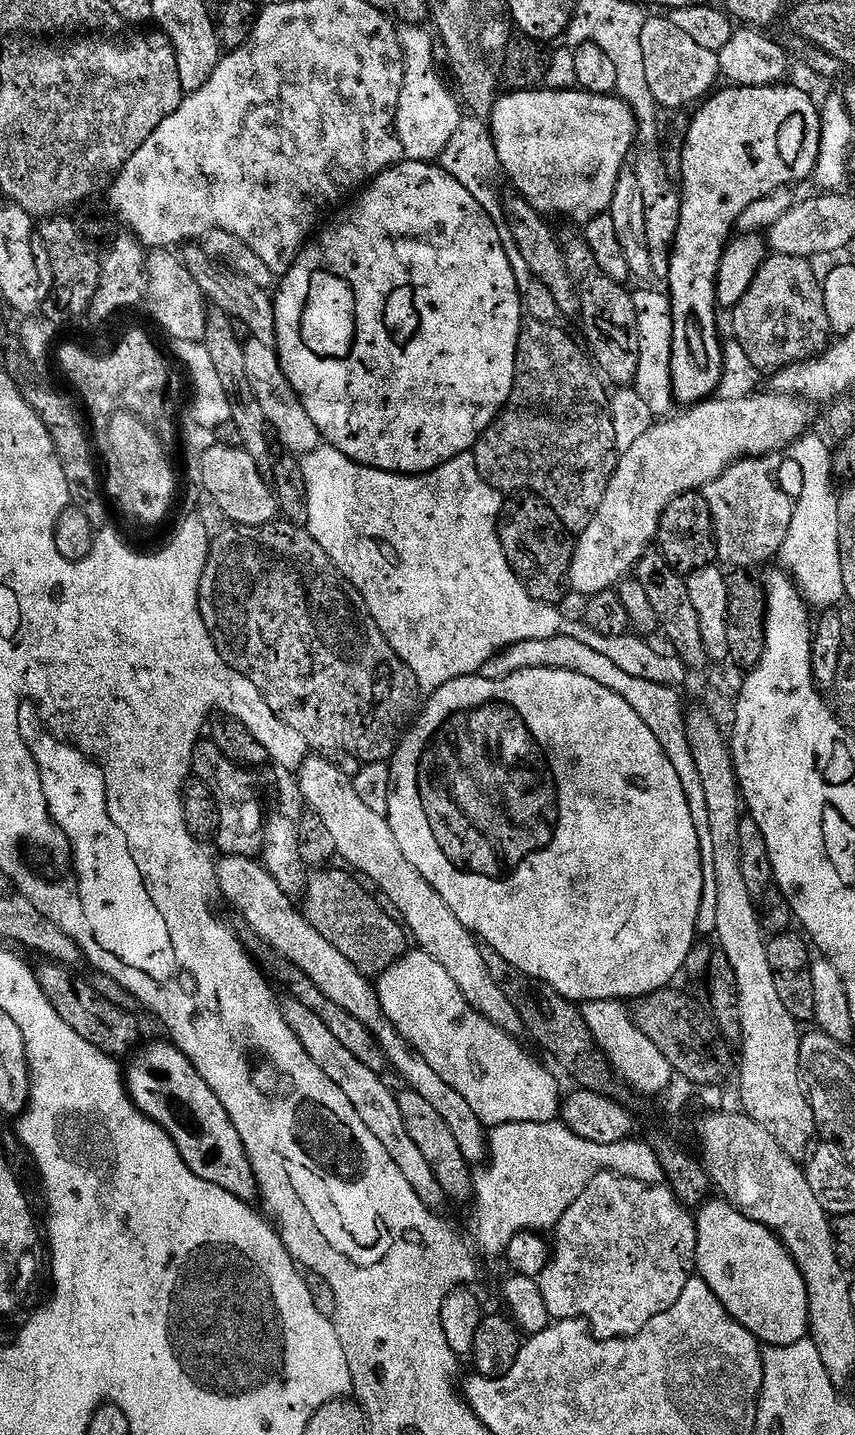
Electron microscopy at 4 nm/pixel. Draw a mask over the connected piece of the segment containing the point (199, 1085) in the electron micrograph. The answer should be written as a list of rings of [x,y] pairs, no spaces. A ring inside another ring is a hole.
[[[146,1044],[127,1061],[128,1068],[126,1064],[128,1094],[138,1106],[138,1110],[142,1110],[142,1114],[162,1126],[166,1134],[170,1134],[178,1154],[184,1159],[186,1166],[190,1166],[190,1170],[198,1174],[198,1178],[218,1186],[229,1196],[237,1196],[245,1202],[255,1201],[258,1196],[256,1175],[242,1146],[242,1138],[238,1138],[238,1130],[234,1130],[234,1122],[230,1122],[230,1114],[226,1114],[226,1106],[218,1102],[218,1094],[214,1094],[214,1090],[206,1086],[202,1074],[198,1074],[190,1058],[186,1058],[186,1054],[182,1054],[182,1050],[178,1050],[175,1044]]]

